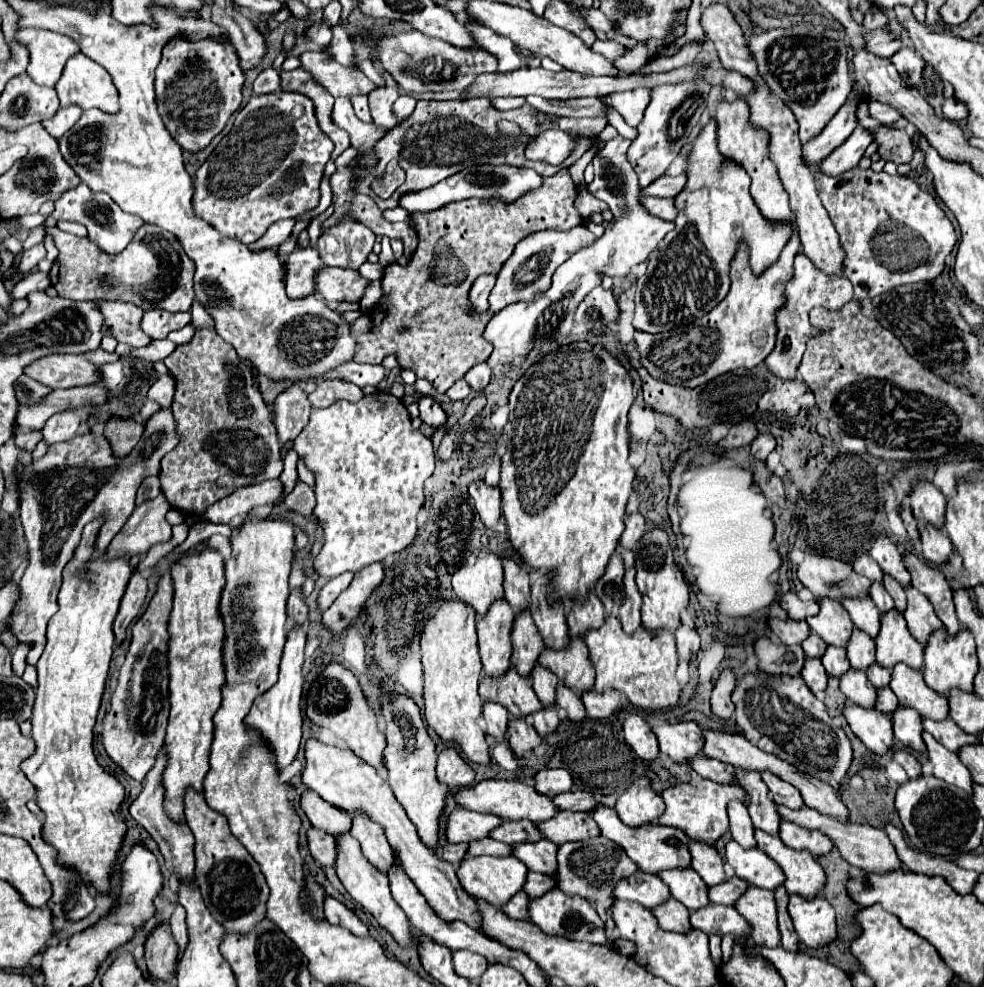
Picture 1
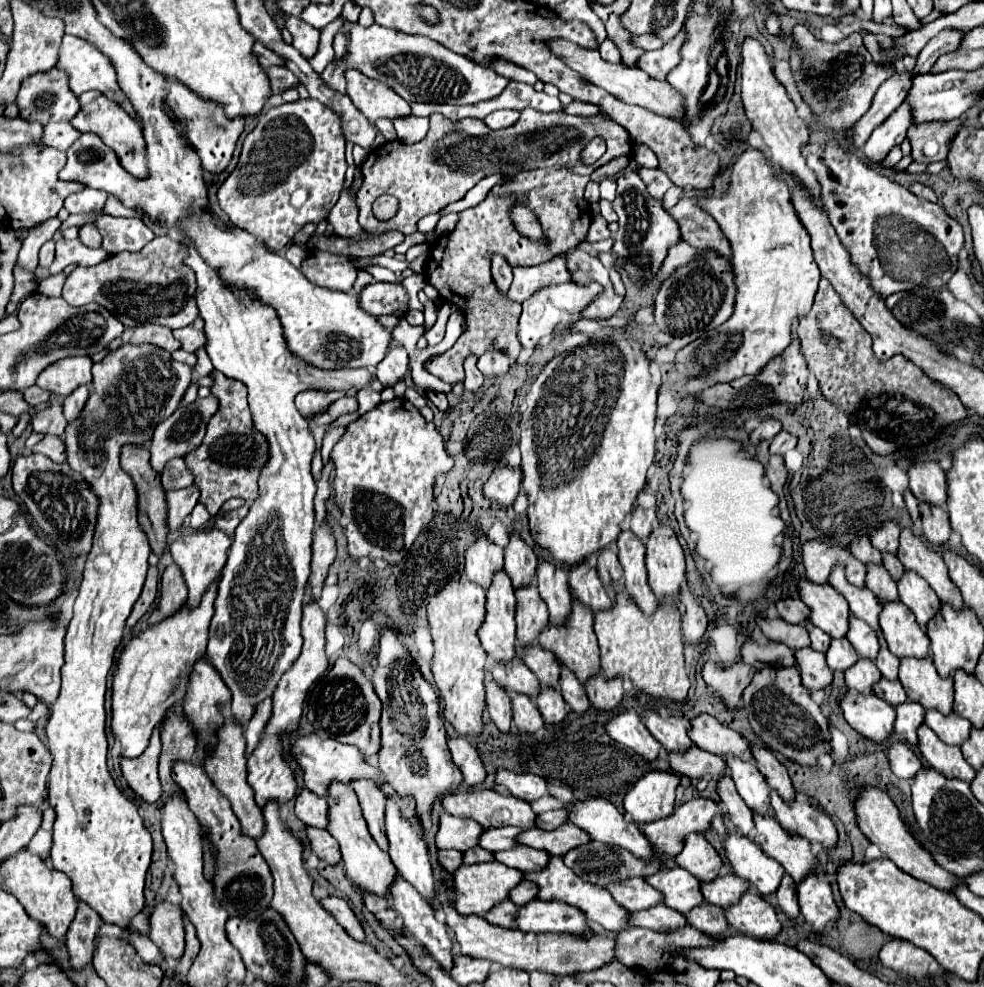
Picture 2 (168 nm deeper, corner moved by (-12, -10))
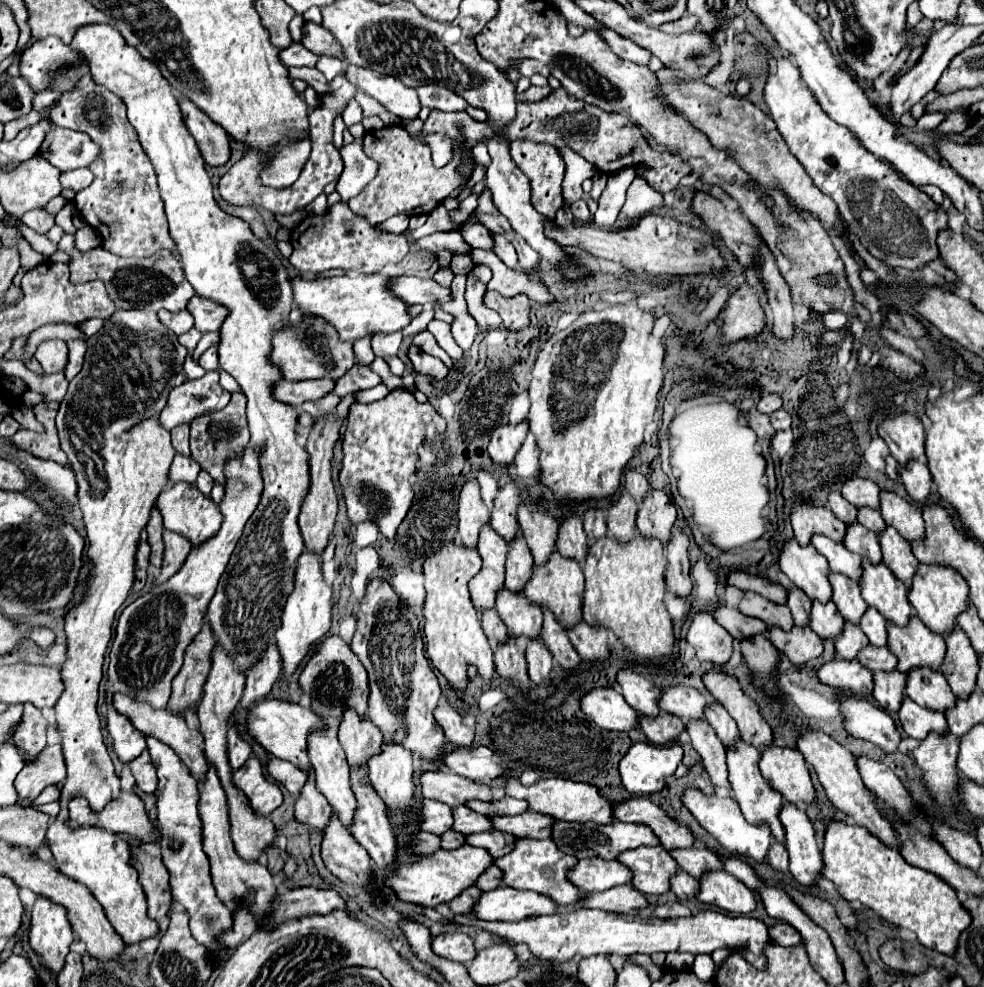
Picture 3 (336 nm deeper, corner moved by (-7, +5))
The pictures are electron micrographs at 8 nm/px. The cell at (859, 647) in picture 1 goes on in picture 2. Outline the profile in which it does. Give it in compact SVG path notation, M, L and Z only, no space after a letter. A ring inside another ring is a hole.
M849 615L847 639L851 641L851 645L855 647L855 651L861 657L869 657L871 661L875 661L877 651L879 651L877 635L875 635L875 631L869 631L869 625L861 623L861 619L857 619L855 615Z

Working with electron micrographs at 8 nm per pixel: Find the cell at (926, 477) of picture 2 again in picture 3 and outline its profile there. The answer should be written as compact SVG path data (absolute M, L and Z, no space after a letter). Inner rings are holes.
M900 414L880 424L878 434L886 440L896 462L908 464L908 460L920 460L926 452L926 432L916 416Z

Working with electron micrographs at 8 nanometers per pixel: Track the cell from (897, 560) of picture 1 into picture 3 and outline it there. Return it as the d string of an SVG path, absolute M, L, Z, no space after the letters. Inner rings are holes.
M850 478L842 486L842 496L856 508L880 510L880 488L866 478Z

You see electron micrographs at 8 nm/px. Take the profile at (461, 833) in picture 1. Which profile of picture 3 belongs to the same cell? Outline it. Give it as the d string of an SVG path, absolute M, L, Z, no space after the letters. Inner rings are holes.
M424 800L422 802L422 820L420 820L420 828L424 832L432 832L432 834L444 834L452 828L454 816L448 804L436 802L436 800Z

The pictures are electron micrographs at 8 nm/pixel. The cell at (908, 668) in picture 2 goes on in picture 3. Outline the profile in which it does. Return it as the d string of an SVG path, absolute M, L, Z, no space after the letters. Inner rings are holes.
M912 616L908 628L888 624L888 648L898 658L896 668L904 674L912 668L930 668L938 672L946 656L944 638L928 632L918 616Z

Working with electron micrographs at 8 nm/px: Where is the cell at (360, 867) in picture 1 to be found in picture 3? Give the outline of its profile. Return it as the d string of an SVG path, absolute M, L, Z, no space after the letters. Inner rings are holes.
M328 726L326 732L322 734L312 734L310 736L310 744L308 744L308 754L314 766L314 774L316 774L316 788L326 796L328 804L332 806L332 812L338 816L338 820L350 830L350 826L354 824L354 816L356 816L356 798L354 792L350 788L350 768L344 756L344 750L340 748L340 742L336 740L336 726Z

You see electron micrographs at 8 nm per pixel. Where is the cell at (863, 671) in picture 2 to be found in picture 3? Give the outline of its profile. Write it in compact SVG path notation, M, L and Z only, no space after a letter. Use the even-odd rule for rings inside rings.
M846 622L844 632L836 638L836 654L842 660L854 660L858 656L858 652L866 646L868 646L868 638L862 632L862 628Z

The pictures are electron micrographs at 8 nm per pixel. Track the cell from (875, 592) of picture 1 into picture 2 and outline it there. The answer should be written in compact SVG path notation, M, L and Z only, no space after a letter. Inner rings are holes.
M869 563L867 575L865 575L865 587L869 587L879 599L899 601L897 595L897 583L891 579L891 575L885 571L881 563Z

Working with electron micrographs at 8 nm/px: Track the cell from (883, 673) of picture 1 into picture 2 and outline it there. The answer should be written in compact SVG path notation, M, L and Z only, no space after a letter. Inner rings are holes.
M879 631L877 635L879 635L879 639L881 639L881 651L879 651L877 659L875 659L875 665L879 667L881 675L885 675L887 679L897 679L899 659L897 659L897 657L893 657L893 653L891 653L891 651L887 651L887 647L885 647L885 639L883 639L881 631Z

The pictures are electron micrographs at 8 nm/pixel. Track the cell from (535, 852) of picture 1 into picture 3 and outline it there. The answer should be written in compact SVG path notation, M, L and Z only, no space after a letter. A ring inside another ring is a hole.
M498 830L468 836L468 844L488 850L492 854L492 858L500 858L500 856L506 856L508 852L512 852L514 842L516 842L516 838L512 834L504 834Z

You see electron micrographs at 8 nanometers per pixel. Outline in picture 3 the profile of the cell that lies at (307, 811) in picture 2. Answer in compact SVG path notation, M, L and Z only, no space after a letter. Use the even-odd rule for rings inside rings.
M272 758L268 762L268 772L270 776L274 776L280 784L286 786L286 790L292 794L292 796L300 796L300 790L304 788L306 780L308 780L308 774L306 772L300 772L294 764L288 764L286 760L280 760L280 758Z

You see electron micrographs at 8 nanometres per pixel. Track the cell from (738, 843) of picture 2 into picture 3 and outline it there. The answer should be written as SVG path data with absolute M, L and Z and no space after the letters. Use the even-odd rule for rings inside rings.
M686 790L682 796L684 804L688 810L694 814L694 818L718 840L718 844L730 852L732 856L742 856L742 858L752 858L754 862L764 862L768 848L772 846L772 834L768 826L752 826L744 820L740 806L734 802L732 796L728 798L718 798L718 796L706 796L700 790Z

